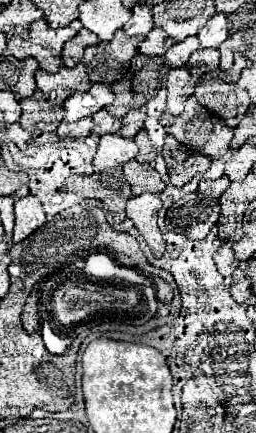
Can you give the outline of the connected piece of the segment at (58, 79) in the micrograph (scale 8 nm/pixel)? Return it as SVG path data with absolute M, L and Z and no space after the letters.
M81 62L73 68L61 66L59 72L55 74L47 74L45 70L39 68L35 72L35 82L37 82L37 88L45 94L45 98L55 106L61 106L65 98L75 90L87 90L91 86L85 66Z

